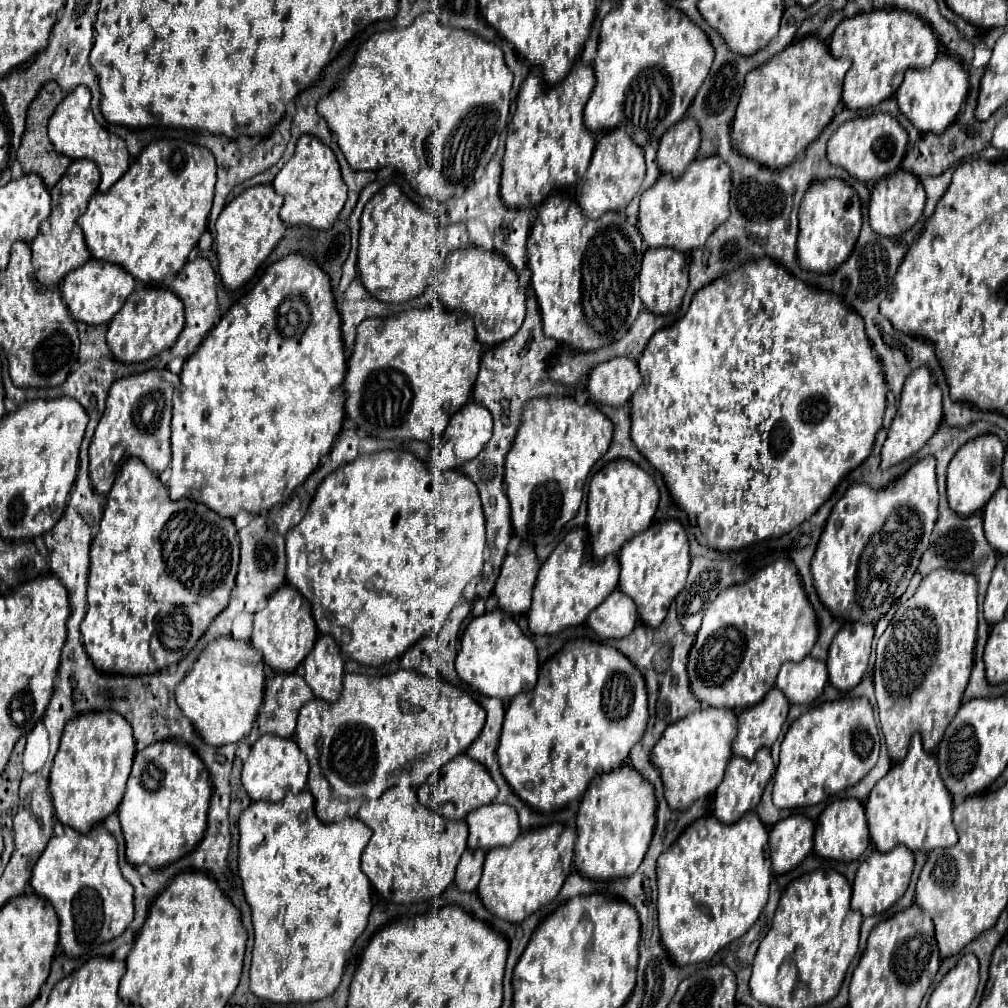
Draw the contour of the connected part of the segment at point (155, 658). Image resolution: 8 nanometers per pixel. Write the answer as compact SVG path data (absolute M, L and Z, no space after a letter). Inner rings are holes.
M128 458L120 466L120 470L116 474L116 480L114 480L114 486L108 492L106 500L108 502L106 502L106 510L104 510L104 516L102 516L102 522L100 522L100 530L94 536L94 542L92 542L92 548L90 548L90 580L88 580L88 596L86 596L88 598L88 610L86 610L86 616L80 624L84 648L90 656L90 660L94 662L94 666L104 674L128 674L128 676L154 674L154 672L162 670L168 664L180 662L196 646L196 642L206 632L210 622L226 608L228 598L230 598L230 590L234 588L238 562L240 562L238 534L236 534L234 522L230 518L218 516L216 512L212 512L204 504L198 504L198 502L188 500L188 498L172 502L170 496L168 496L166 486L138 458Z

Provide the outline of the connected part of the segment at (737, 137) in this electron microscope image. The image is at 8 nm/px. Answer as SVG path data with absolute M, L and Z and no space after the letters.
M816 36L792 42L778 56L748 74L732 122L732 146L742 156L772 170L792 164L832 120L848 68L850 60L834 58Z

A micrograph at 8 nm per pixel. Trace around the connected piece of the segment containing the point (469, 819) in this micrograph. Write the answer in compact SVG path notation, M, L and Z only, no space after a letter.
M492 802L472 810L466 816L466 824L470 830L468 848L472 850L510 846L520 834L516 808L508 808L508 804L500 802Z

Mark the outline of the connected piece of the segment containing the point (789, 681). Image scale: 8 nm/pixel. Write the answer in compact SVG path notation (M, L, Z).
M806 656L802 662L782 664L776 686L790 698L792 704L810 704L822 694L826 682L826 662Z

